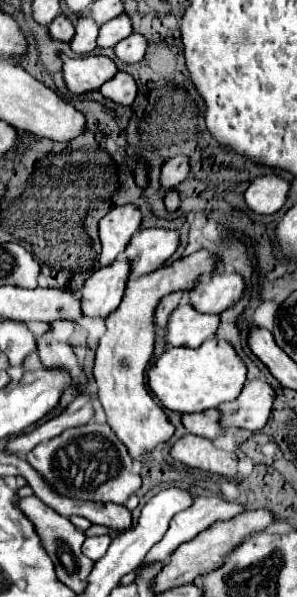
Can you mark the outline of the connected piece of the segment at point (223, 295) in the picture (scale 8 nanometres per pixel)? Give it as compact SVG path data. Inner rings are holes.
M215 275L207 281L199 281L189 291L189 303L199 313L223 313L243 293L245 281L241 275Z

